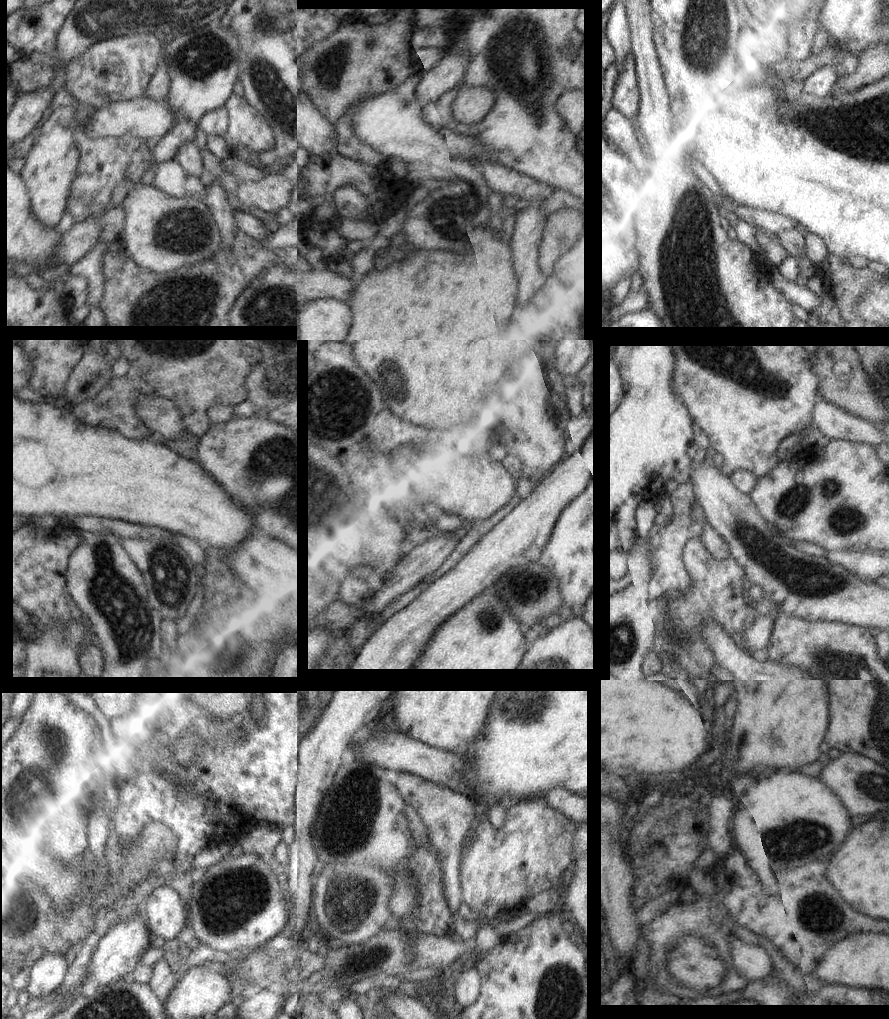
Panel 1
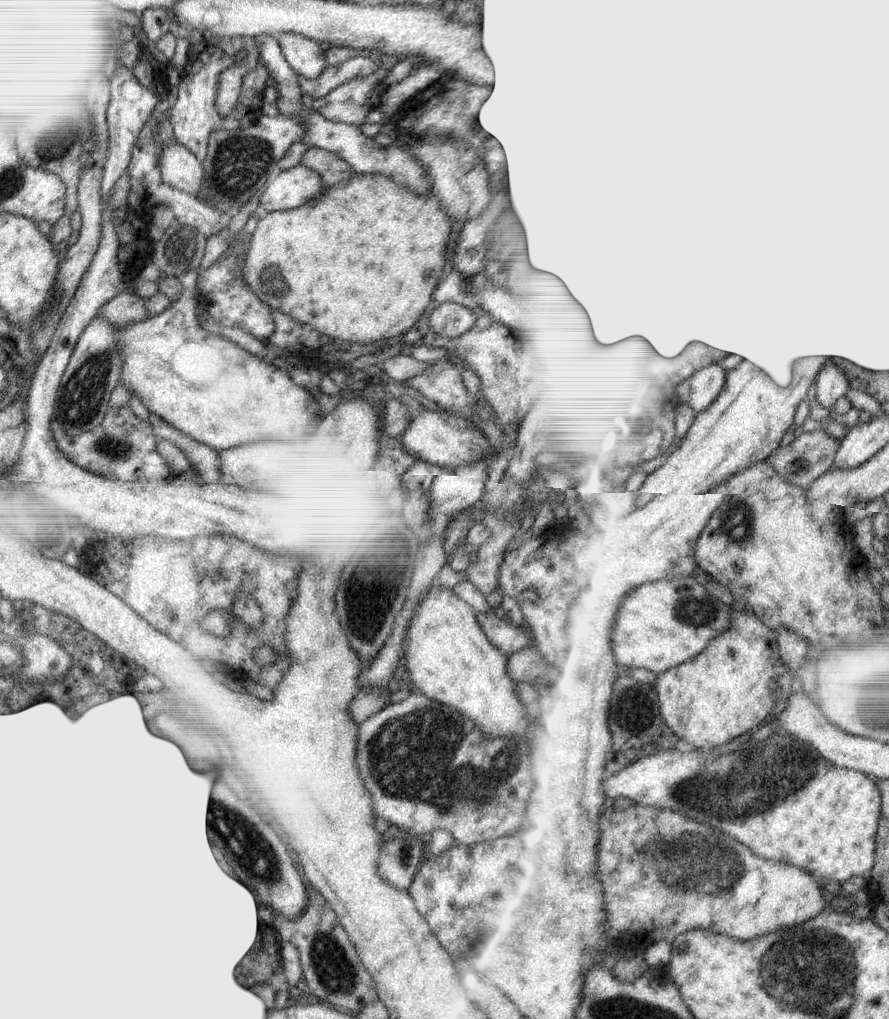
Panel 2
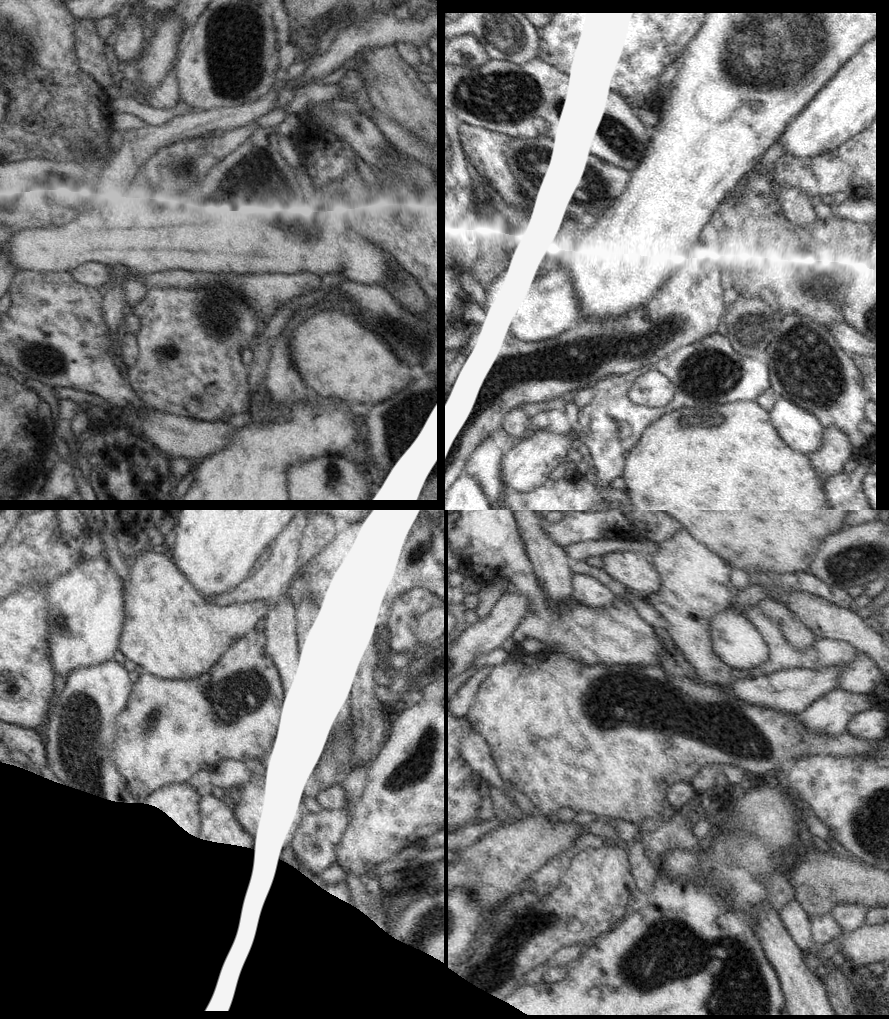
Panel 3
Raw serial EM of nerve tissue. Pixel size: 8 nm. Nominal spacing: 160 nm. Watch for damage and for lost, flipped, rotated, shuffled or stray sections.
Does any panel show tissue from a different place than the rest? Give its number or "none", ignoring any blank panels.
none

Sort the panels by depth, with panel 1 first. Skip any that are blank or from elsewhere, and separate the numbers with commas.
1, 3, 2

